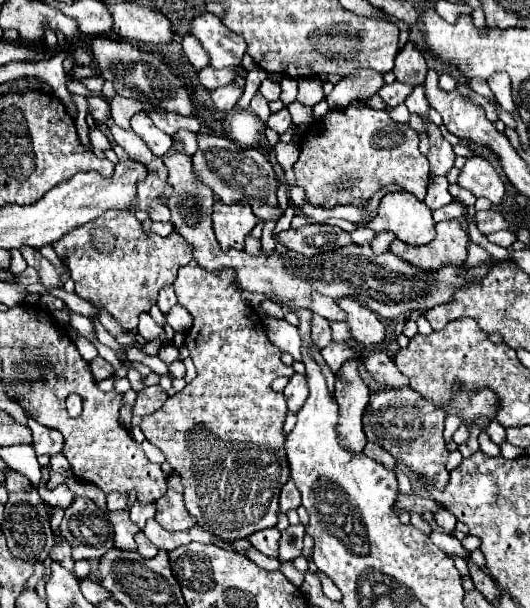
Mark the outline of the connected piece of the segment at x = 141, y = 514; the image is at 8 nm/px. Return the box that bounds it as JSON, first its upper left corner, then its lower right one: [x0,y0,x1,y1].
[131,503,155,529]

